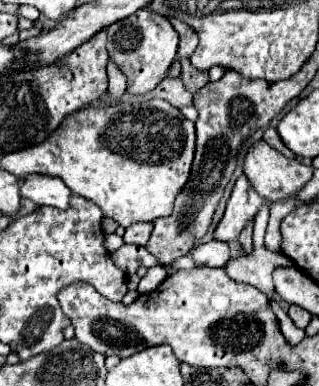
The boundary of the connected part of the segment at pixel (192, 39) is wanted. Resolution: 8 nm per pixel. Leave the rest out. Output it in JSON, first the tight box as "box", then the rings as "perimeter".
{"box":[169,20,197,58],"perimeter":[[[169,20],[169,22],[171,22],[173,28],[179,32],[179,38],[181,38],[177,56],[179,56],[179,58],[191,58],[193,52],[195,52],[195,48],[197,48],[197,34],[193,32],[193,28],[191,28],[189,24],[185,24],[185,22],[181,22],[181,20]]]}

